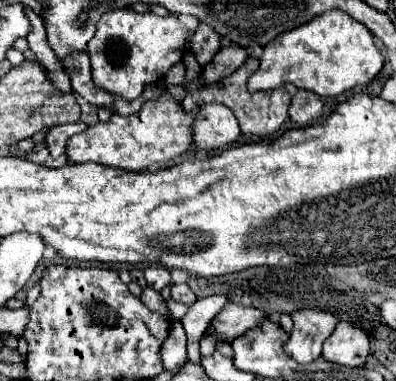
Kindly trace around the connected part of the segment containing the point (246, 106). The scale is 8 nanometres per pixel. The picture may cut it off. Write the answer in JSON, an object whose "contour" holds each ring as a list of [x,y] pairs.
{"contour":[[[241,66],[237,72],[233,72],[229,78],[225,78],[225,88],[201,88],[197,92],[189,92],[187,98],[185,98],[185,108],[187,110],[193,110],[197,104],[203,104],[203,102],[219,102],[219,104],[225,104],[227,108],[233,110],[235,118],[239,120],[239,126],[241,126],[241,132],[243,134],[257,134],[257,136],[267,136],[267,134],[273,134],[281,128],[281,124],[285,122],[287,118],[287,106],[295,94],[293,86],[289,90],[289,100],[259,100],[259,108],[255,108],[255,100],[249,90],[247,90],[247,76],[251,74],[251,68],[247,66]]]}

